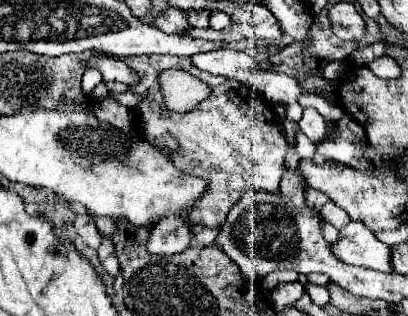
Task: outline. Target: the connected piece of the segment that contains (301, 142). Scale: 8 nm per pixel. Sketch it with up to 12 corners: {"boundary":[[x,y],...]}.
{"boundary":[[296,132],[296,152],[300,158],[314,156],[312,142],[304,132]]}

